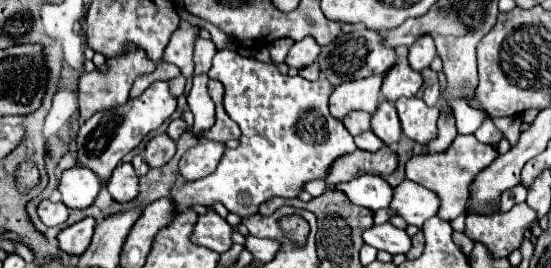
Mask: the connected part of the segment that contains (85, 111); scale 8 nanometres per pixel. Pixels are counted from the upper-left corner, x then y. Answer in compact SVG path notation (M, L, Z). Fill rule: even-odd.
M129 52L129 56L119 56L119 58L111 58L107 60L109 70L103 74L99 70L93 70L89 74L83 74L79 80L79 106L81 106L81 122L89 120L89 116L93 116L93 112L99 112L101 108L113 108L113 104L125 104L125 100L129 100L129 90L133 86L133 80L141 74L149 74L153 72L155 64L151 60L145 60L145 56L141 56L141 52Z

